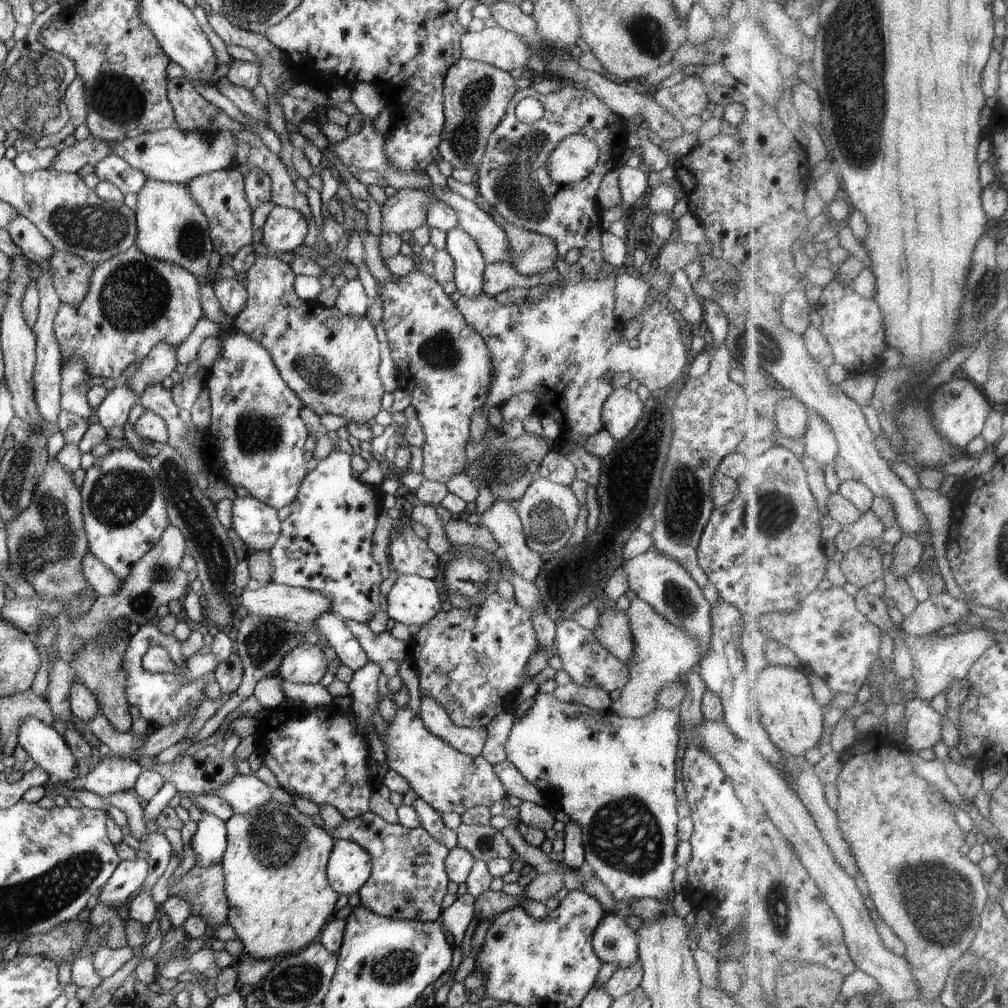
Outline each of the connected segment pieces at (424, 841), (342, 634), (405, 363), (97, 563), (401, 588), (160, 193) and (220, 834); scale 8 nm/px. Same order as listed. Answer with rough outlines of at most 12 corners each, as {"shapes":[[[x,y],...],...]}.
{"shapes":[[[369,810],[330,834],[370,855],[358,889],[390,919],[441,916],[449,849]],[[324,612],[313,622],[350,670],[368,656],[340,616]],[[414,269],[379,294],[424,432],[421,473],[465,472],[492,358]],[[90,551],[82,568],[96,597],[111,597],[123,581]],[[399,575],[383,607],[422,626],[442,608],[441,579]],[[148,178],[135,245],[204,279],[214,252],[188,186]],[[206,812],[191,839],[196,864],[221,862],[226,821]]]}

